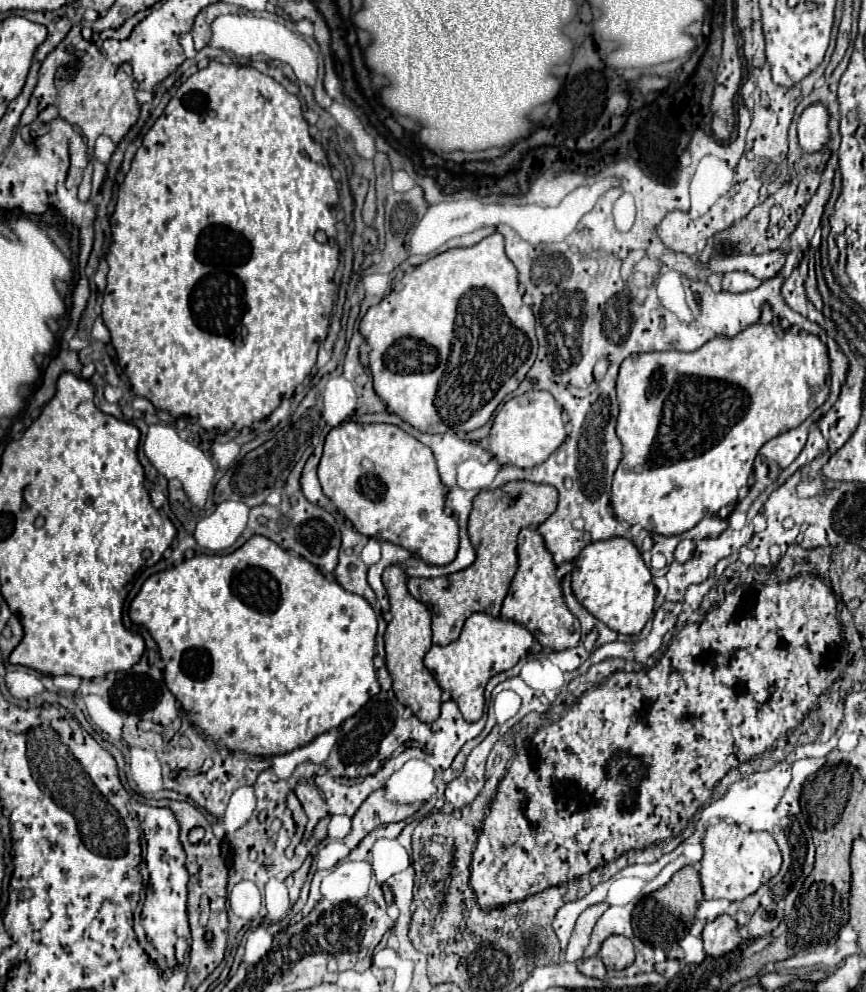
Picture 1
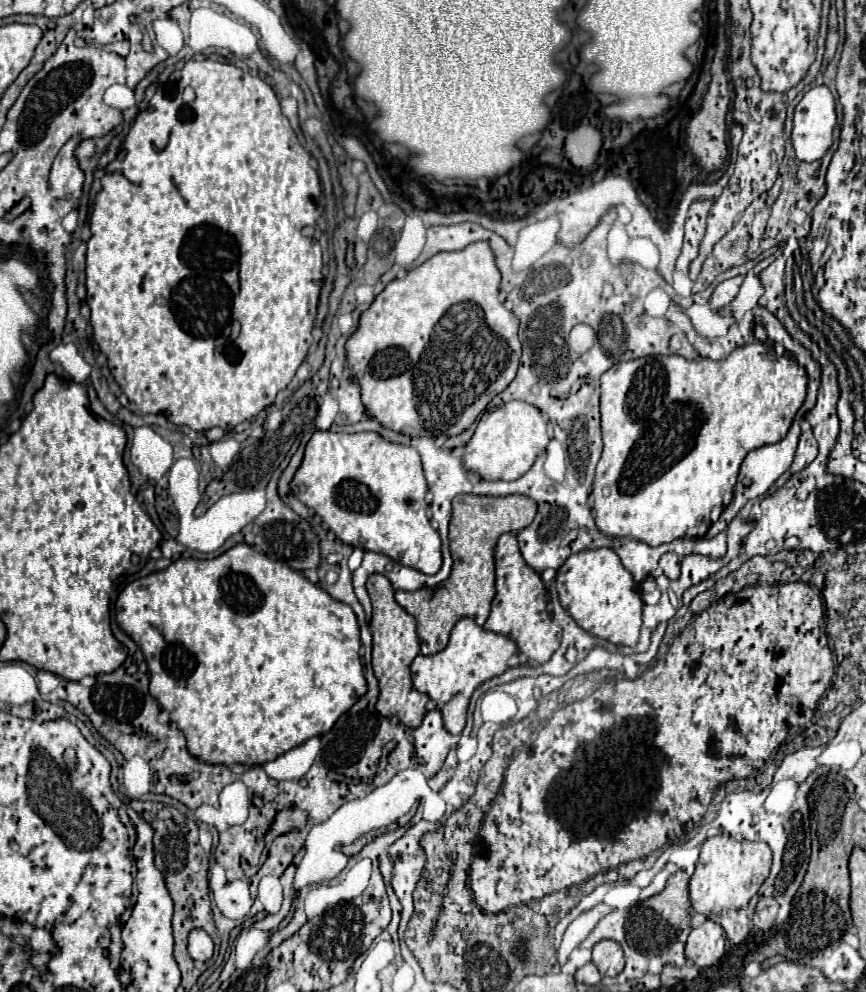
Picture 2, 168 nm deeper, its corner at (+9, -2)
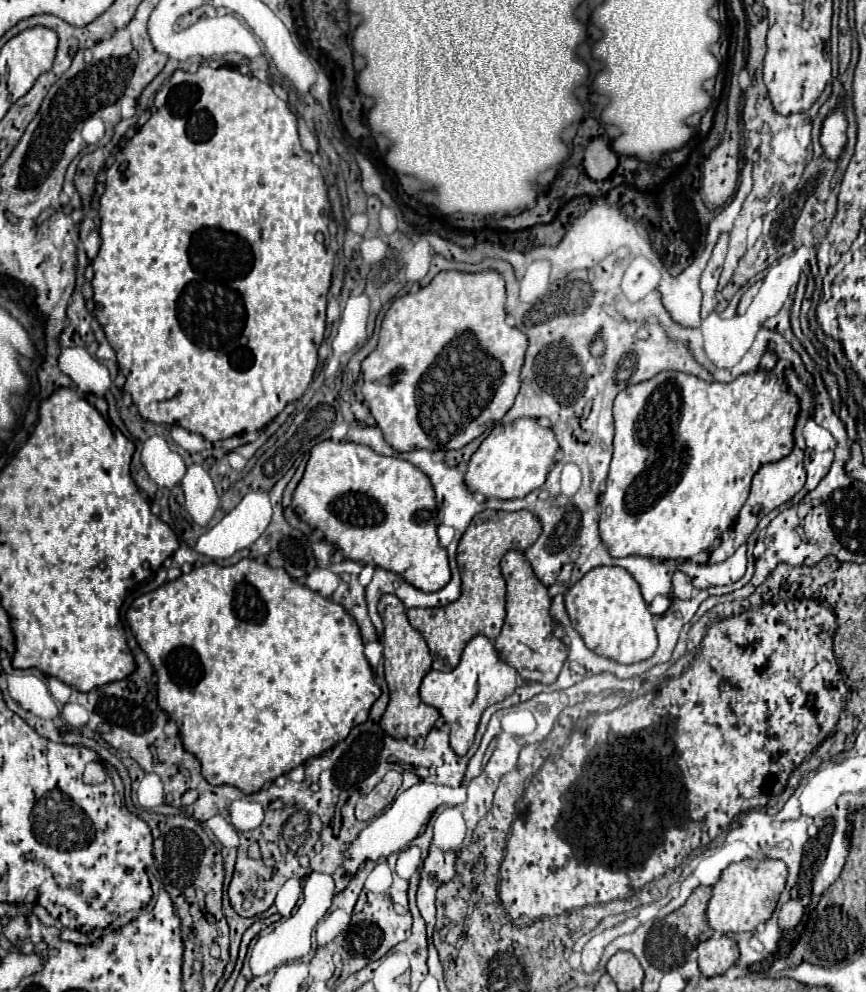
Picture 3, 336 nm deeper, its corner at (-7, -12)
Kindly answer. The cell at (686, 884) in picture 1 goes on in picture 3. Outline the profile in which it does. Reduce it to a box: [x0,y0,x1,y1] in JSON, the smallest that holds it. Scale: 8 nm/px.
[646,885,712,971]

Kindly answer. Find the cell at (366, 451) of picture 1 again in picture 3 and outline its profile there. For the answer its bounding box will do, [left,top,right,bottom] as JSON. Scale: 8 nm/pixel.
[292,441,450,591]

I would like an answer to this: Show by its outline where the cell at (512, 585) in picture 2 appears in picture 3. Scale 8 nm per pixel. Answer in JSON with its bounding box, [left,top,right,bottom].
[494,551,568,683]

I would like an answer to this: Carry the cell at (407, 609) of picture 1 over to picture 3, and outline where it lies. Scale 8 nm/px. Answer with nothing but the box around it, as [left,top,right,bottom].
[378,595,440,739]

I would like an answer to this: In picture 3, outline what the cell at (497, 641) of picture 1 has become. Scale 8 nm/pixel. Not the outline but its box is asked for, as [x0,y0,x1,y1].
[420,635,518,755]

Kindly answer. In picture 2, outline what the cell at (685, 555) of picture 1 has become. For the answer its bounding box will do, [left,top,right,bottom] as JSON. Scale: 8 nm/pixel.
[660,553,680,579]

